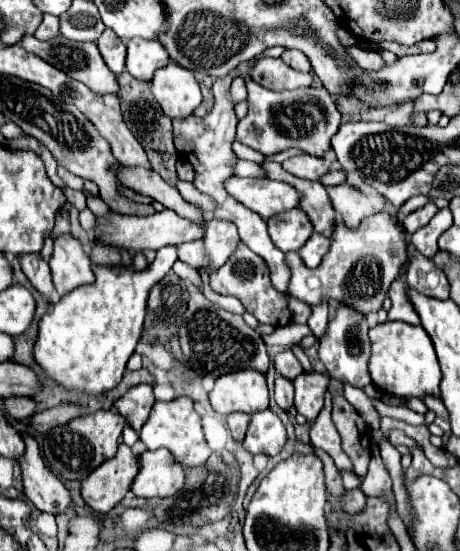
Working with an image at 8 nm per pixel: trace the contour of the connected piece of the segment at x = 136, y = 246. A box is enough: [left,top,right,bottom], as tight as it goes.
[95,209,205,251]

